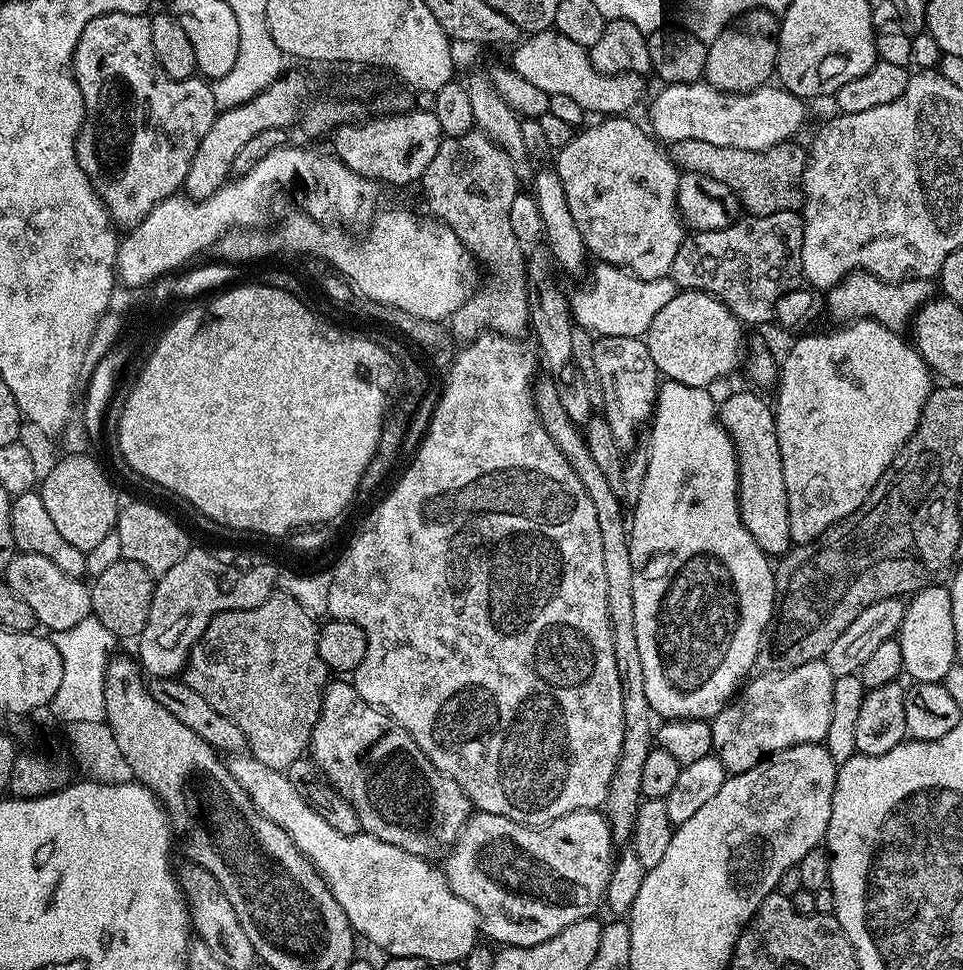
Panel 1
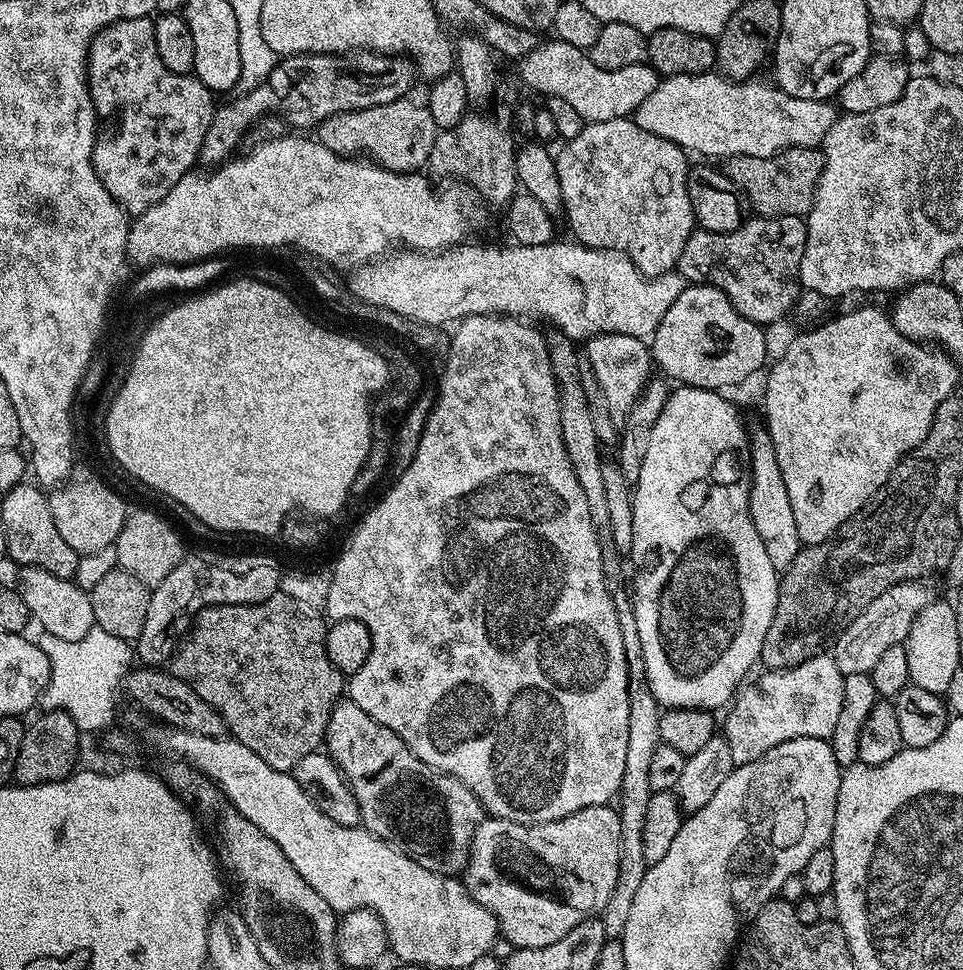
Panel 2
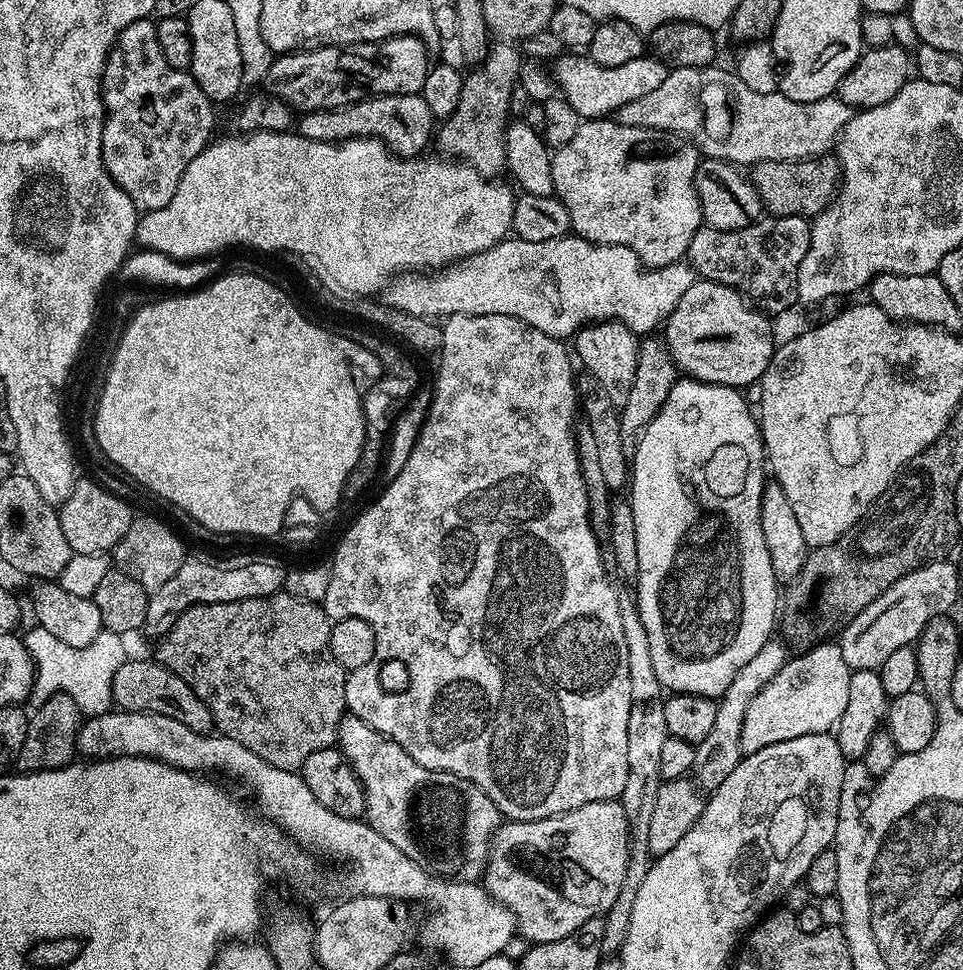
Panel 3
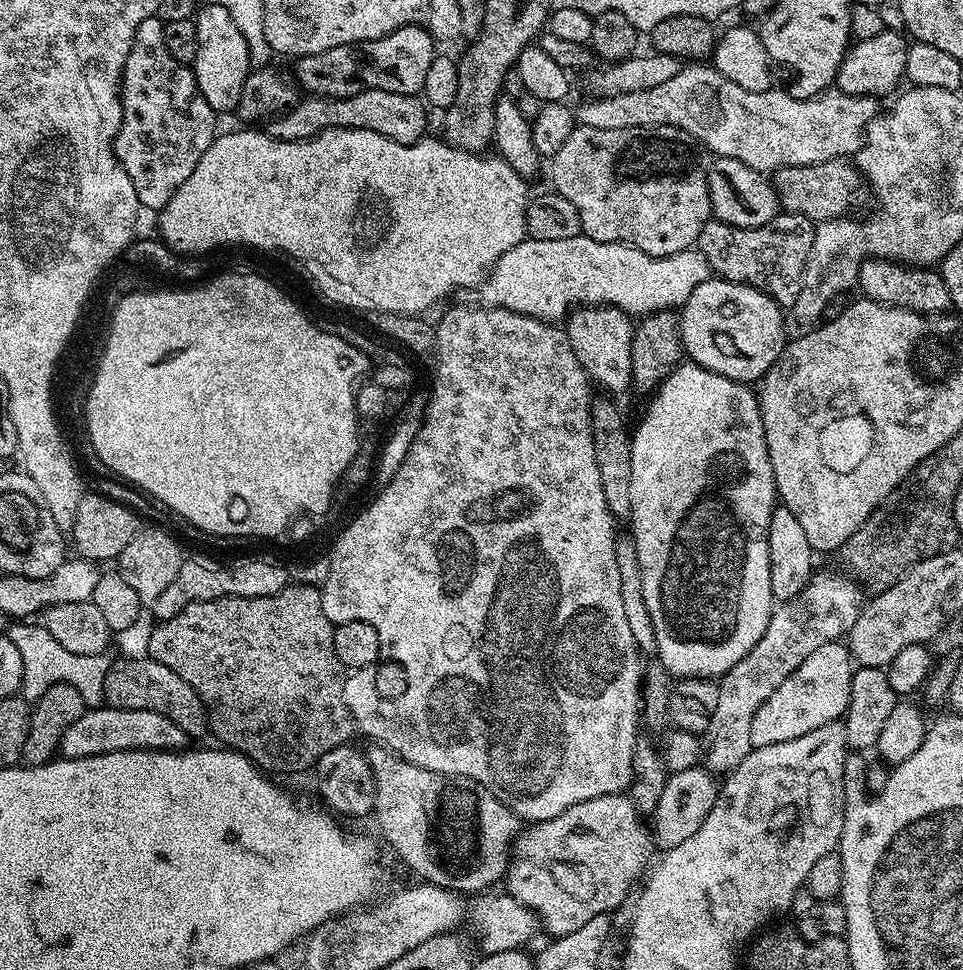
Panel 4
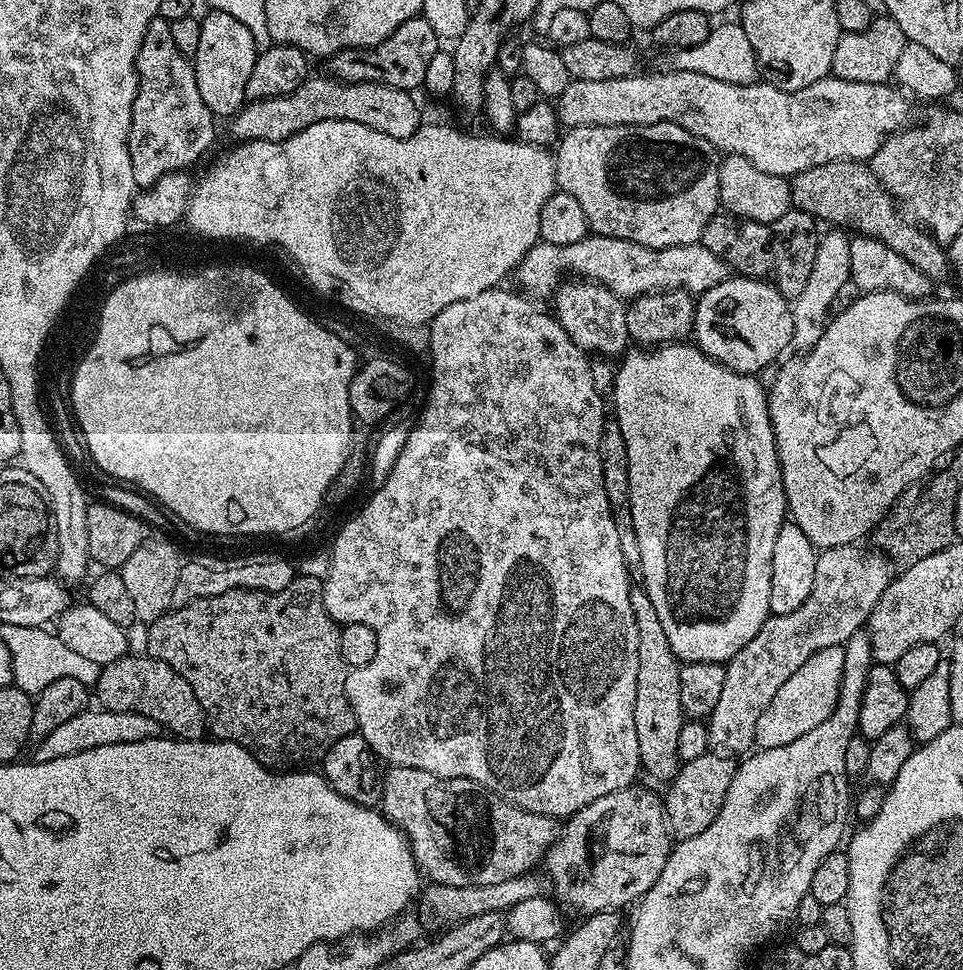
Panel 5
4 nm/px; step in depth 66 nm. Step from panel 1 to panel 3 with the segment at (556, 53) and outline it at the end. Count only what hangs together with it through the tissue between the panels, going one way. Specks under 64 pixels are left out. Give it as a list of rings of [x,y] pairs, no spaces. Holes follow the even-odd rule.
[[[566,52],[558,56],[552,66],[552,75],[561,95],[584,120],[609,117],[628,102],[650,94],[662,86],[669,71],[666,64],[650,54],[639,56],[625,65],[604,67],[598,66],[586,54]]]

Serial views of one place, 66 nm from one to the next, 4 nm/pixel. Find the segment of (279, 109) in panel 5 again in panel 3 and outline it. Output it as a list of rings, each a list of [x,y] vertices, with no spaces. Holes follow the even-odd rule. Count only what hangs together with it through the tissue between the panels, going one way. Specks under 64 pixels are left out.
[[[390,94],[389,96],[369,95],[345,108],[331,108],[317,112],[305,112],[298,120],[299,135],[335,144],[342,140],[357,140],[368,136],[381,140],[396,156],[418,156],[434,140],[434,117],[430,106],[426,106],[423,95]]]

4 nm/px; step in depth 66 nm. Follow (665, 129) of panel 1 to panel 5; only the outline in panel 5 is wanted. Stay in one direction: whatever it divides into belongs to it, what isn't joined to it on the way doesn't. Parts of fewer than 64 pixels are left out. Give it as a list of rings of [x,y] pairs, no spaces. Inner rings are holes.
[[[659,70],[654,74],[633,74],[602,82],[569,80],[560,96],[554,100],[561,125],[569,129],[578,126],[650,126],[658,122],[670,122],[682,126],[682,130],[690,130],[690,134],[698,138],[706,138],[706,142],[710,142],[721,153],[741,156],[754,162],[754,166],[758,166],[758,170],[766,170],[766,174],[791,178],[802,170],[835,160],[871,161],[884,139],[901,128],[909,127],[913,119],[912,108],[908,105],[909,97],[891,83],[846,82],[829,74],[805,88],[789,91],[767,82],[731,85],[730,82],[708,78],[706,74]]]

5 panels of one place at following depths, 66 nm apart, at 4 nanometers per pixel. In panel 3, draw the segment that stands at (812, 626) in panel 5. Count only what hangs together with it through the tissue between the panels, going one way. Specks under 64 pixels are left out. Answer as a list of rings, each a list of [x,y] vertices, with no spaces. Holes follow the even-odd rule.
[[[783,639],[767,640],[762,650],[758,650],[758,654],[754,654],[754,658],[750,658],[750,662],[746,662],[746,666],[738,670],[738,674],[734,674],[734,682],[730,682],[723,696],[719,697],[716,705],[718,715],[714,717],[714,726],[710,729],[708,737],[702,738],[702,742],[696,745],[696,757],[691,771],[695,783],[705,793],[710,794],[718,786],[722,786],[724,779],[733,772],[734,766],[738,766],[742,759],[740,739],[742,718],[746,718],[746,706],[750,706],[750,698],[758,694],[758,690],[762,690],[762,686],[766,686],[766,682],[770,682],[770,678],[774,678],[778,670],[782,670],[782,666],[789,658],[790,648]]]

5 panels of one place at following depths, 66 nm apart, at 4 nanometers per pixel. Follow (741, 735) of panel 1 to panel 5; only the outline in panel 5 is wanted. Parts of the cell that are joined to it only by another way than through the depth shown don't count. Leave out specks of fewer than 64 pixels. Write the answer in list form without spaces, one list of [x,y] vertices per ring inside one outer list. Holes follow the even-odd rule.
[[[830,646],[826,650],[818,650],[795,674],[786,678],[786,686],[778,689],[778,694],[766,706],[762,718],[758,718],[755,747],[773,748],[786,746],[786,742],[794,742],[794,738],[802,738],[802,734],[810,734],[814,726],[822,726],[826,718],[834,710],[840,697],[842,686],[842,664],[844,662],[844,649],[841,646]]]

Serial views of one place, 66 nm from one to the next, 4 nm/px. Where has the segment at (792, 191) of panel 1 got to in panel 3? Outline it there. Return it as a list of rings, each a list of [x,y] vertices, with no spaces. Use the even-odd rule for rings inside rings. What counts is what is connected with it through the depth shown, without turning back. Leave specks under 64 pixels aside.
[[[825,154],[810,160],[767,160],[751,165],[750,179],[753,186],[758,190],[760,200],[765,209],[772,216],[802,216],[805,218],[814,218],[832,200],[838,191],[840,179],[840,162],[835,155]]]

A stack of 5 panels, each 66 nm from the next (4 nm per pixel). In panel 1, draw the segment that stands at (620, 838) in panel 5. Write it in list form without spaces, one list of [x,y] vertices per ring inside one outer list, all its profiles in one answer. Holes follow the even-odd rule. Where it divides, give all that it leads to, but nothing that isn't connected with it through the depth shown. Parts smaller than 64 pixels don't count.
[[[587,808],[581,812],[571,812],[562,818],[550,821],[549,824],[539,826],[519,824],[510,818],[502,818],[498,814],[477,811],[469,816],[464,828],[458,834],[458,838],[443,857],[442,871],[445,878],[448,879],[450,890],[454,890],[454,894],[458,894],[458,898],[470,902],[474,906],[474,910],[480,915],[480,927],[483,935],[489,936],[492,940],[497,940],[497,945],[517,948],[518,946],[538,946],[538,942],[546,942],[546,938],[554,938],[554,934],[566,930],[566,926],[574,926],[574,922],[584,920],[587,916],[596,916],[598,912],[596,907],[601,907],[604,904],[604,895],[610,882],[613,863],[612,831],[608,825],[608,818],[603,811]]]

